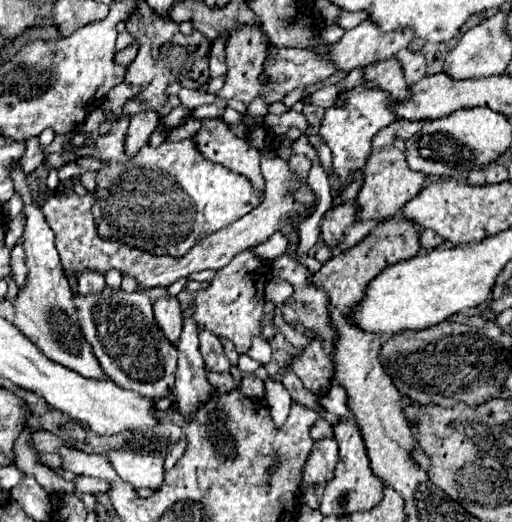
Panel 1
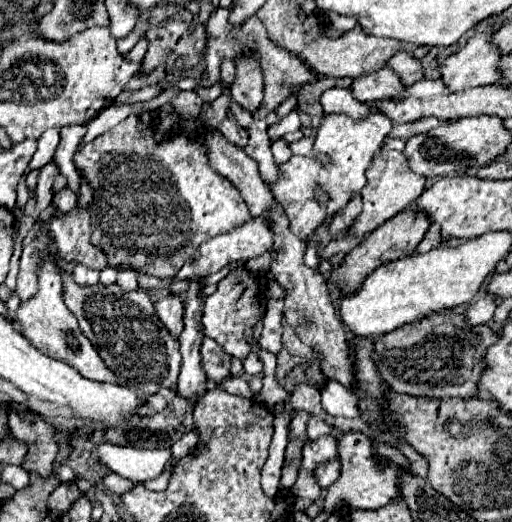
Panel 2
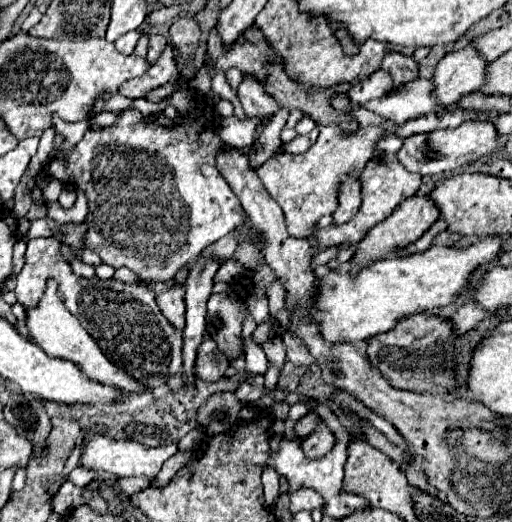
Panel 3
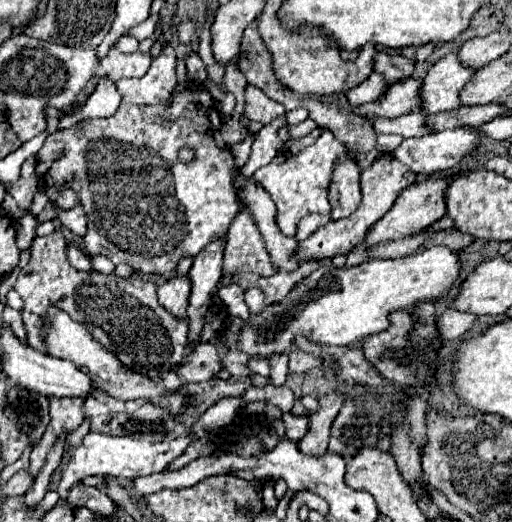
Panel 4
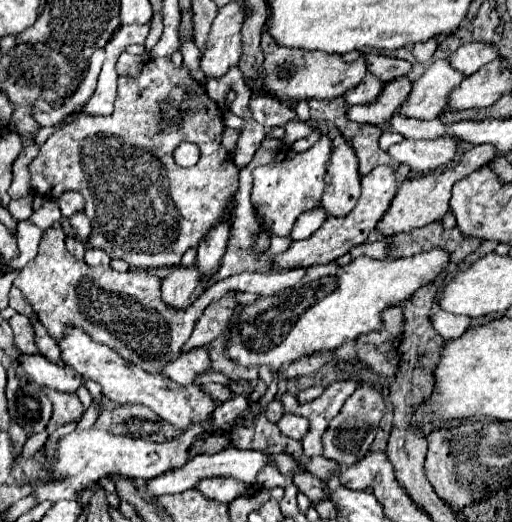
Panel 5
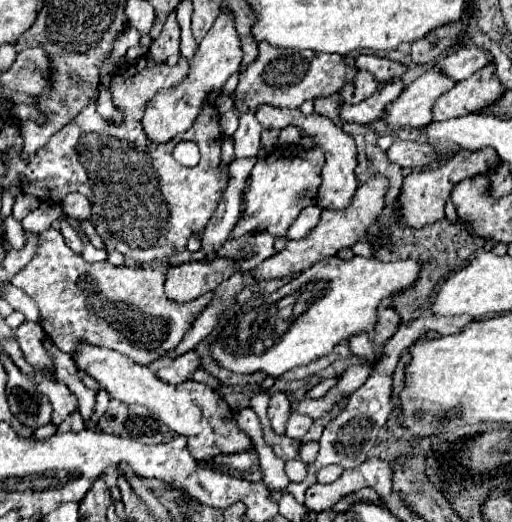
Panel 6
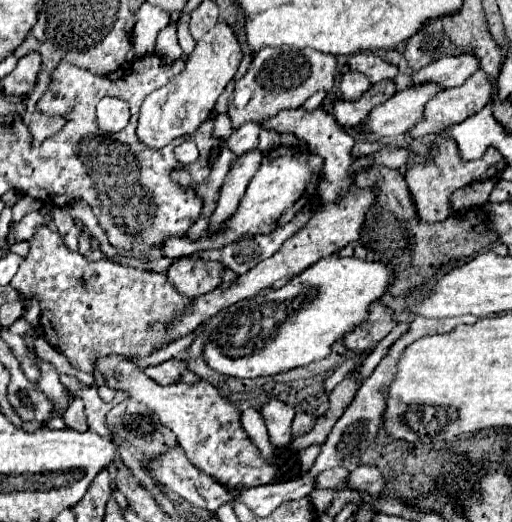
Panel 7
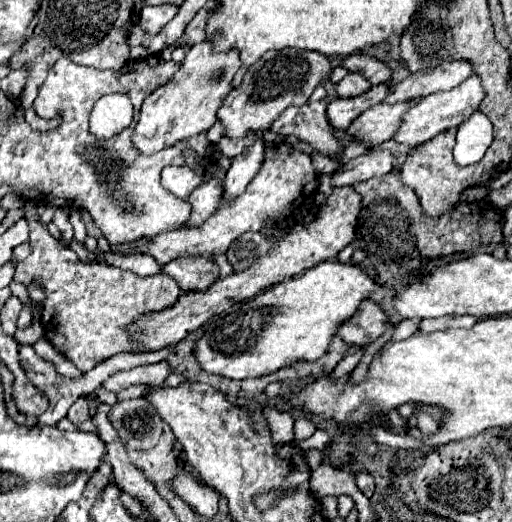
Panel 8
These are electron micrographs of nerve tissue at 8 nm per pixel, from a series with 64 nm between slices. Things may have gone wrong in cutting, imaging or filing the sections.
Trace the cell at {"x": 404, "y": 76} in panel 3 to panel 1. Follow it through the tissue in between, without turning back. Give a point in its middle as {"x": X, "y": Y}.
{"x": 416, "y": 67}

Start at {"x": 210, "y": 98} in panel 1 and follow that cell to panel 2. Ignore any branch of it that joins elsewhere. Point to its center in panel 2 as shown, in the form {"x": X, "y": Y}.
{"x": 188, "y": 105}

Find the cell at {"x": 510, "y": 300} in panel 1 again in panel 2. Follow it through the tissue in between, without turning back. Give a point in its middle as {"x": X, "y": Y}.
{"x": 481, "y": 312}

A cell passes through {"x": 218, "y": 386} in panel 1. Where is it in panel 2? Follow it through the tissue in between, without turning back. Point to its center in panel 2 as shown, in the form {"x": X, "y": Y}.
{"x": 232, "y": 385}

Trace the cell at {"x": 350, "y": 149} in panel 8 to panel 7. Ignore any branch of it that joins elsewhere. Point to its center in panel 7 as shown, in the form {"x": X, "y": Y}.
{"x": 363, "y": 148}

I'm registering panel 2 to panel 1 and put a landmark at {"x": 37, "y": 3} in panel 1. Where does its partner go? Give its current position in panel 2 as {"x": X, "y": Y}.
{"x": 35, "y": 6}

